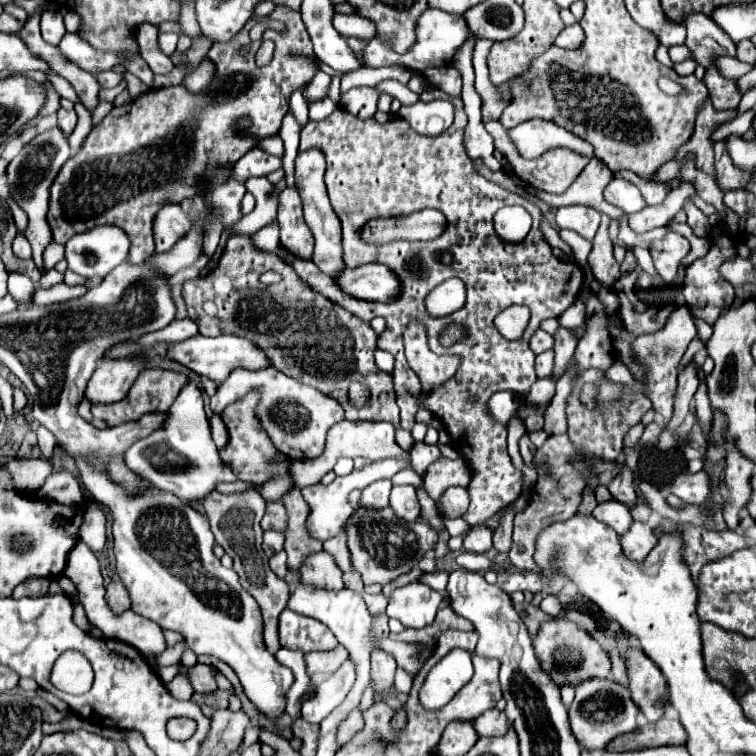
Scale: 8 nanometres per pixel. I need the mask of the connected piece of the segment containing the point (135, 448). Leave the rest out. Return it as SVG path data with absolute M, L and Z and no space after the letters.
M194 381L184 385L182 393L170 407L170 415L164 425L152 435L132 443L132 447L124 453L124 461L134 473L150 479L158 489L170 491L184 501L200 501L204 495L214 491L218 481L236 481L234 473L218 459L218 447L210 437L202 393Z

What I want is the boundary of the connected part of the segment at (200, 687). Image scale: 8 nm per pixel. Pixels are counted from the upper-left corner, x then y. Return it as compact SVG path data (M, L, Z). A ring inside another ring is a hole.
M194 665L192 669L186 669L182 667L180 673L188 673L188 677L192 679L192 687L198 691L198 693L214 693L218 689L216 685L216 675L214 675L214 669L210 669L210 665Z

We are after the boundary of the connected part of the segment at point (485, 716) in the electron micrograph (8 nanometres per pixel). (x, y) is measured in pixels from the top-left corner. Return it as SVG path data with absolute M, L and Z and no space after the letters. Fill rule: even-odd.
M490 709L490 711L482 713L478 719L474 719L472 723L474 723L474 729L478 731L478 735L482 735L482 737L502 737L510 727L506 713L500 709Z

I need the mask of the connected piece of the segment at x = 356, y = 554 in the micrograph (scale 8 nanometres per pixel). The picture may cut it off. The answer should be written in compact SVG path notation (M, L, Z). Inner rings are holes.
M356 505L350 521L354 523L346 531L346 545L350 551L352 567L362 575L364 585L372 585L372 583L386 585L398 575L408 573L418 565L424 553L432 549L438 541L438 533L430 529L430 525L426 525L424 521L412 521L408 525L404 519L394 515L390 505L384 509L366 507L366 511L362 511L362 507Z

